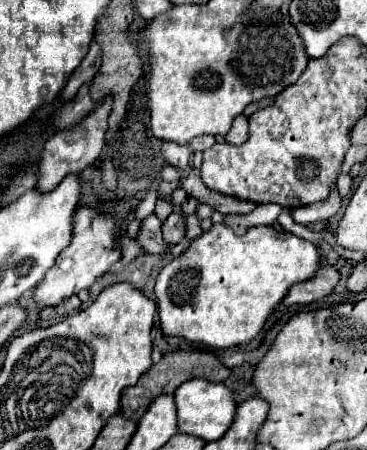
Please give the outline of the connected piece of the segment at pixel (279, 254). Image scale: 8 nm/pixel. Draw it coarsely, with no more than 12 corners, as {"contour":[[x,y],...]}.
{"contour":[[215,223],[155,283],[161,329],[249,343],[319,247]]}

